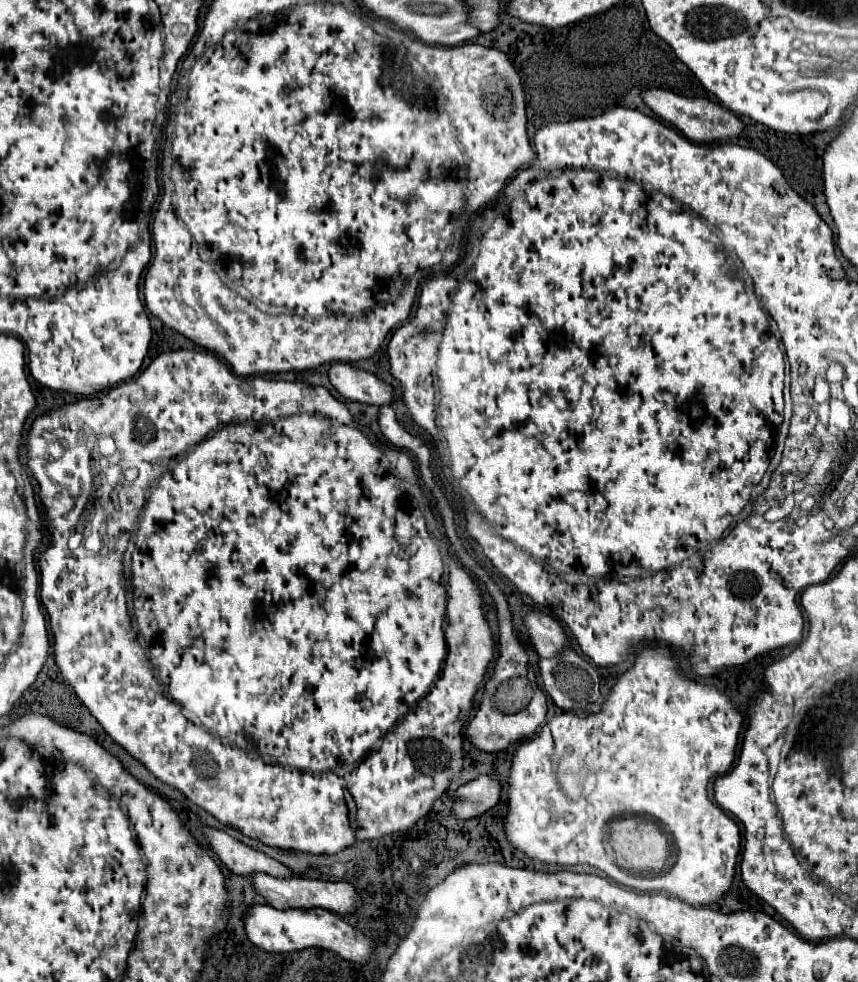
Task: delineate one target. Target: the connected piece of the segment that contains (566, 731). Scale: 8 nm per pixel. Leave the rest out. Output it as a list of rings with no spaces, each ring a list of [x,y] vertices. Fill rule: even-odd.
[[[646,647],[646,649],[640,649],[640,651],[638,651],[638,655],[636,655],[636,659],[634,659],[634,663],[632,663],[632,665],[630,665],[630,669],[628,669],[628,671],[626,671],[626,673],[622,673],[622,675],[620,675],[620,677],[618,677],[618,681],[620,681],[620,685],[622,685],[622,687],[620,687],[620,685],[618,685],[618,687],[610,687],[610,691],[608,691],[608,697],[606,697],[606,701],[604,701],[604,703],[602,703],[602,707],[600,707],[600,709],[602,709],[602,711],[600,711],[600,713],[586,713],[586,715],[582,715],[582,713],[572,713],[572,711],[570,711],[570,713],[562,713],[562,715],[557,715],[557,716],[555,716],[555,717],[554,717],[554,718],[552,718],[552,719],[551,719],[551,720],[550,720],[550,721],[549,721],[549,722],[548,722],[548,723],[547,723],[547,724],[546,724],[546,725],[544,725],[544,727],[542,727],[542,731],[540,731],[540,733],[536,733],[536,735],[534,735],[534,737],[532,737],[532,739],[528,739],[528,741],[522,741],[522,743],[520,743],[520,745],[518,745],[518,749],[516,749],[516,751],[514,751],[514,757],[512,757],[512,771],[510,771],[510,777],[508,777],[508,813],[506,813],[506,817],[504,817],[504,833],[506,833],[506,839],[508,839],[508,843],[510,843],[510,845],[512,845],[512,847],[514,847],[514,849],[518,849],[518,851],[522,851],[522,853],[524,853],[524,855],[526,855],[526,857],[530,857],[530,859],[536,859],[536,861],[540,861],[540,863],[546,863],[546,865],[564,865],[564,867],[570,867],[570,865],[580,865],[580,863],[588,863],[588,865],[592,865],[592,867],[598,867],[598,869],[602,869],[602,871],[606,871],[606,873],[608,873],[608,875],[610,875],[610,877],[612,877],[612,879],[610,879],[610,878],[609,878],[609,877],[607,877],[607,876],[606,876],[606,875],[605,875],[605,877],[604,877],[604,878],[607,878],[607,879],[608,879],[608,880],[610,880],[610,881],[614,881],[614,882],[616,882],[616,883],[618,883],[618,884],[619,884],[619,883],[622,883],[622,884],[620,884],[620,885],[622,885],[622,886],[623,886],[623,887],[624,887],[624,888],[625,888],[625,889],[627,889],[627,888],[630,888],[630,887],[634,887],[634,889],[632,889],[632,890],[634,890],[634,891],[638,891],[638,890],[635,890],[635,889],[640,889],[640,891],[638,891],[638,892],[641,892],[641,891],[642,891],[642,892],[649,892],[649,891],[652,891],[652,892],[660,892],[660,893],[663,893],[663,894],[667,894],[667,895],[669,895],[669,894],[668,894],[668,893],[670,893],[670,895],[669,895],[669,896],[672,896],[672,895],[674,895],[674,897],[678,897],[678,899],[682,899],[682,901],[686,901],[686,903],[690,903],[690,905],[708,905],[708,903],[718,903],[718,901],[720,901],[720,899],[722,899],[722,897],[724,897],[724,895],[726,895],[726,893],[728,893],[728,889],[730,889],[730,887],[732,887],[732,881],[734,881],[734,871],[736,871],[736,859],[738,859],[738,853],[740,853],[740,829],[738,829],[738,825],[736,825],[736,823],[734,823],[734,819],[732,819],[732,817],[728,817],[728,815],[726,815],[726,813],[724,813],[724,811],[722,811],[722,809],[720,809],[720,807],[718,807],[718,805],[716,805],[716,803],[714,803],[714,801],[712,801],[712,799],[710,799],[710,797],[708,797],[708,783],[710,783],[710,781],[712,781],[712,779],[716,779],[716,777],[720,777],[720,775],[726,775],[726,773],[728,773],[728,771],[730,771],[730,767],[732,767],[732,761],[734,761],[734,757],[736,757],[736,753],[734,753],[734,751],[736,751],[736,745],[738,745],[738,735],[740,735],[740,729],[742,729],[742,713],[740,713],[740,711],[738,711],[738,707],[736,707],[736,705],[734,705],[734,701],[732,701],[732,699],[730,699],[730,697],[728,697],[728,695],[726,695],[726,693],[724,693],[724,691],[718,691],[718,689],[716,689],[716,687],[712,687],[712,685],[704,685],[704,683],[698,683],[698,681],[694,681],[694,679],[688,679],[688,677],[686,677],[686,675],[684,675],[684,673],[682,673],[682,671],[680,671],[680,665],[678,665],[678,661],[676,661],[676,657],[674,657],[674,653],[672,653],[672,649],[668,649],[668,647],[654,647],[654,649],[652,649],[652,647]],[[624,817],[644,817],[644,819],[648,819],[648,821],[654,821],[654,823],[656,823],[656,825],[658,825],[658,827],[660,827],[660,829],[662,829],[662,833],[664,833],[664,835],[666,835],[666,841],[668,841],[668,849],[666,849],[666,863],[664,863],[664,869],[662,869],[662,871],[660,871],[660,873],[654,873],[654,871],[630,871],[630,869],[623,869],[623,870],[625,870],[625,871],[626,871],[626,872],[625,872],[625,873],[620,873],[620,869],[619,869],[619,867],[617,867],[617,866],[618,866],[618,865],[616,865],[616,859],[614,859],[614,855],[612,855],[612,845],[610,845],[610,843],[608,843],[608,827],[610,827],[610,823],[612,823],[612,821],[616,821],[616,819],[624,819]]]

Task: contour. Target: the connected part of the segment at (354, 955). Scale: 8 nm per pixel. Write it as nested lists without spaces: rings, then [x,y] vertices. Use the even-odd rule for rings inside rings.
[[[250,905],[244,915],[244,931],[248,939],[268,953],[290,953],[306,947],[322,947],[338,953],[352,963],[368,963],[374,955],[374,941],[350,927],[342,917],[326,909],[274,909],[272,905]]]

